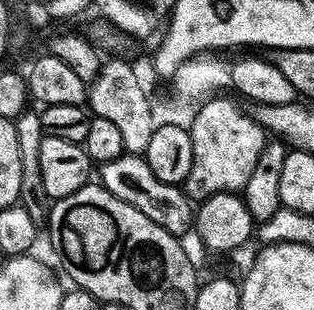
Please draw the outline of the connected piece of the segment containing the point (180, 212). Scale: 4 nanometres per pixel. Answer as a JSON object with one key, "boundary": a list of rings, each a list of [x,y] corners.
{"boundary":[[[128,153],[120,155],[114,164],[100,164],[99,171],[101,171],[100,186],[106,187],[115,197],[127,201],[127,205],[135,205],[139,213],[151,217],[155,225],[167,229],[172,235],[184,236],[184,231],[194,226],[195,207],[194,204],[189,204],[190,196],[176,183],[159,181],[159,177],[151,173],[151,165],[147,165],[147,161],[141,155]]]}

